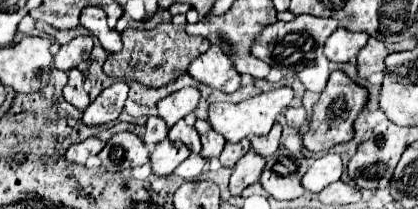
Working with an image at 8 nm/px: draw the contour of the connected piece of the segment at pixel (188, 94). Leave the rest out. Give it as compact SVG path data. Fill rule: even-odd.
M194 87L180 89L156 103L158 117L164 119L168 127L172 127L174 123L178 123L180 119L184 119L188 113L192 113L196 109L198 99L200 99L198 89L194 89Z

